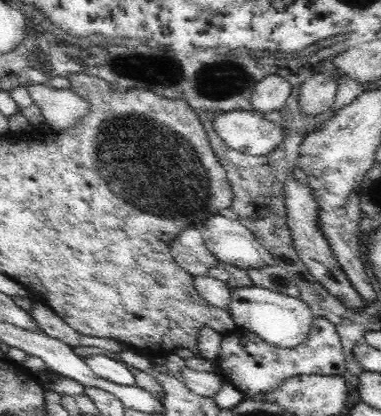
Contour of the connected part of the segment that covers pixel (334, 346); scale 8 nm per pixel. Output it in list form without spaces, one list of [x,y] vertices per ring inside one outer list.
[[[314,317],[309,336],[305,342],[293,348],[273,346],[257,334],[241,326],[223,334],[216,364],[219,375],[243,394],[244,398],[255,399],[257,395],[275,390],[285,379],[308,374],[335,374],[344,376],[346,361],[341,337],[336,326],[327,318]]]

